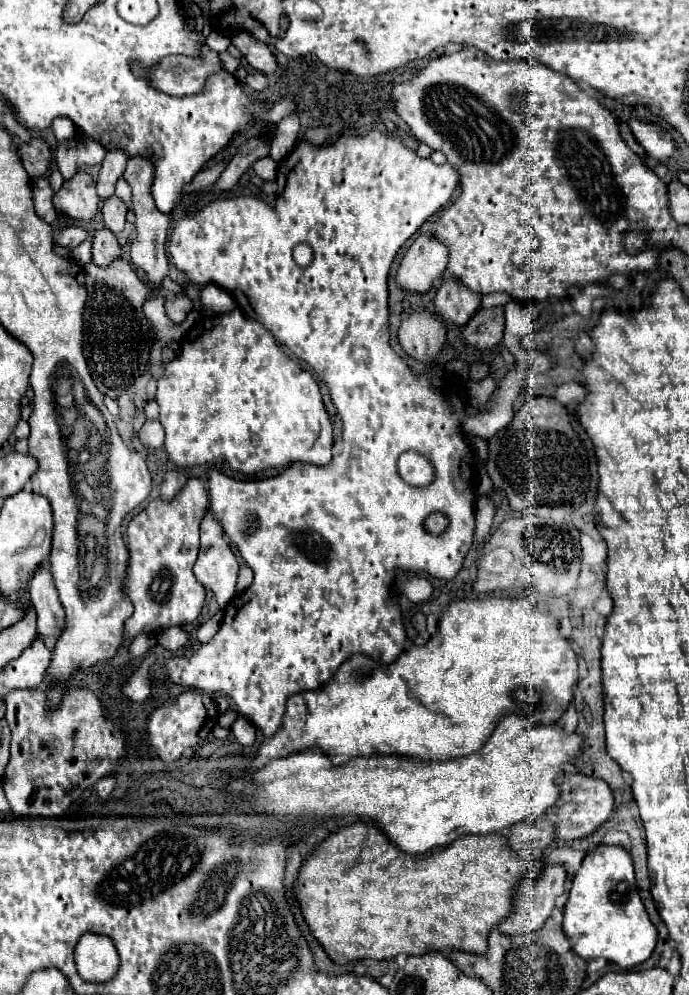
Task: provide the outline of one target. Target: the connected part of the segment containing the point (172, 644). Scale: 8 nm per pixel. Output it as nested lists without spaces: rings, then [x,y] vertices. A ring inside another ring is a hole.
[[[169,628],[159,634],[159,644],[167,650],[179,650],[189,640],[189,634],[183,628]]]

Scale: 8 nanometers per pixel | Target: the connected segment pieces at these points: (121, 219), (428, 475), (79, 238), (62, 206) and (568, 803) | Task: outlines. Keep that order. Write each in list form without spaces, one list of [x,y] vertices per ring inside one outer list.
[[[111,196],[109,200],[103,202],[101,214],[103,214],[103,222],[105,222],[105,226],[107,226],[113,234],[119,234],[119,232],[125,228],[127,206],[125,206],[117,196]]]
[[[417,452],[401,454],[397,467],[401,478],[411,486],[427,486],[427,482],[433,482],[433,464]]]
[[[69,226],[69,228],[59,230],[59,232],[55,230],[53,238],[55,238],[55,242],[57,242],[59,246],[65,246],[65,248],[75,248],[75,246],[79,246],[81,242],[85,242],[87,232],[85,232],[83,228],[79,228],[79,226]]]
[[[75,174],[67,180],[59,192],[53,196],[53,206],[57,212],[77,220],[89,222],[99,212],[99,196],[95,192],[95,182],[89,174]]]
[[[565,774],[557,778],[561,796],[553,808],[547,812],[547,822],[553,822],[557,826],[557,838],[565,840],[575,840],[575,838],[585,838],[593,834],[615,810],[613,802],[613,792],[607,786],[607,782],[583,774]]]

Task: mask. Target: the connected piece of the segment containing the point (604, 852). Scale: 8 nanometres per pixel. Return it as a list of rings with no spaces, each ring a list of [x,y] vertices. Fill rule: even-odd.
[[[599,844],[585,856],[565,904],[563,930],[573,950],[585,960],[603,956],[621,968],[633,968],[653,954],[657,930],[641,902],[633,860],[625,848]]]

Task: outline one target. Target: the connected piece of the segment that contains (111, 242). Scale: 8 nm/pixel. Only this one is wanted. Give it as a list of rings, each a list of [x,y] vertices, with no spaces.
[[[99,230],[94,234],[91,262],[99,268],[105,268],[117,258],[121,258],[121,246],[117,238],[109,230]]]

